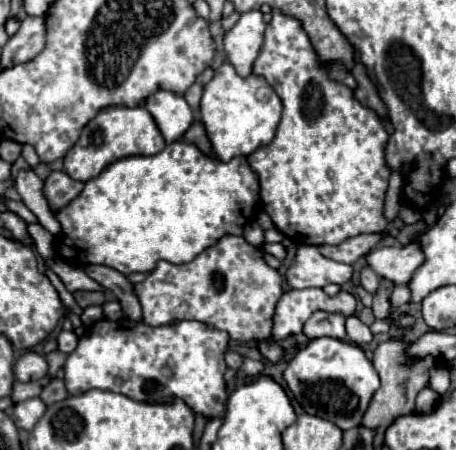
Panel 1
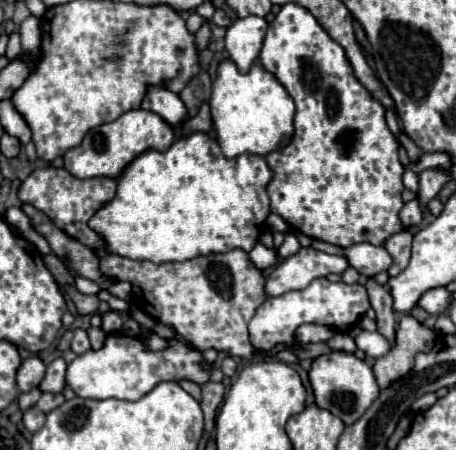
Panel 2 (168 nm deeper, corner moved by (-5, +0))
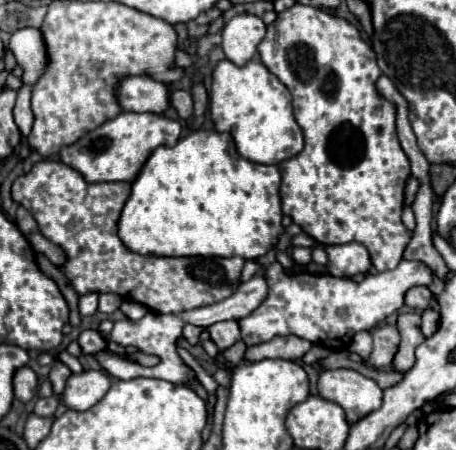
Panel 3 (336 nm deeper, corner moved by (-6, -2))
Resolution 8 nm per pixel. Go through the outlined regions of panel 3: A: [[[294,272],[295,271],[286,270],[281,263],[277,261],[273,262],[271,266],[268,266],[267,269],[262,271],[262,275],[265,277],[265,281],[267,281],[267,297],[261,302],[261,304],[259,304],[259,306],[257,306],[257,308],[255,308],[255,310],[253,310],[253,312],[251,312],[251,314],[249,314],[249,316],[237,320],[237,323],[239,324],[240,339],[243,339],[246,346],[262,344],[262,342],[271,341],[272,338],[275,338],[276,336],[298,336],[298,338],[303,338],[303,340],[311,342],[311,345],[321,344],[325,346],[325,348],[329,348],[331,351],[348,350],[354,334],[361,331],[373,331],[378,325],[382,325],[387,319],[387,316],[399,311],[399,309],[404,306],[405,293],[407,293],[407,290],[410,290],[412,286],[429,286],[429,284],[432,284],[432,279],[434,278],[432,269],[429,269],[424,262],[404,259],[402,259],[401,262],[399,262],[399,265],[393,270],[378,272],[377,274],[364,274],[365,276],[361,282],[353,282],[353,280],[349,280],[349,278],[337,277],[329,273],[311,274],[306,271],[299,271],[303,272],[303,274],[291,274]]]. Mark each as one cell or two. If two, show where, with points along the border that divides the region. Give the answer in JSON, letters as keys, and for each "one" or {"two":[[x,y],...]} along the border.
{"A":"one"}

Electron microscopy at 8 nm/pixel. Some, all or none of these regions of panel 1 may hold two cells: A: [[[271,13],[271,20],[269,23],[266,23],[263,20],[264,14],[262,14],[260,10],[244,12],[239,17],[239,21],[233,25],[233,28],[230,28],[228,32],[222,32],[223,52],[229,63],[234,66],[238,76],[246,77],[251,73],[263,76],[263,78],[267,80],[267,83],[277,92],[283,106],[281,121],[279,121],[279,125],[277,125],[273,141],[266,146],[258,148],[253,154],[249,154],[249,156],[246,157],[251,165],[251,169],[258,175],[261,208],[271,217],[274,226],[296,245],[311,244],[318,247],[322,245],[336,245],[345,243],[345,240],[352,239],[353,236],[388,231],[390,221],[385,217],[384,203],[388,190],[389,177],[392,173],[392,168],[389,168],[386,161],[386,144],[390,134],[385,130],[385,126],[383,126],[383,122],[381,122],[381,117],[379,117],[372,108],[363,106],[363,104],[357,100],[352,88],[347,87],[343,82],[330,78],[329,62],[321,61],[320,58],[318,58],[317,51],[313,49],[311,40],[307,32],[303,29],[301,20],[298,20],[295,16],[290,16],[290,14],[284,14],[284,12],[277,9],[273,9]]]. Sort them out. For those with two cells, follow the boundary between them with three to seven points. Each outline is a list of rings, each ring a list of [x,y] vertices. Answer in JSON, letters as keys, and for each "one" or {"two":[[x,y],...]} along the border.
{"A":{"two":[[266,23],[262,44],[254,59],[252,72]]}}

